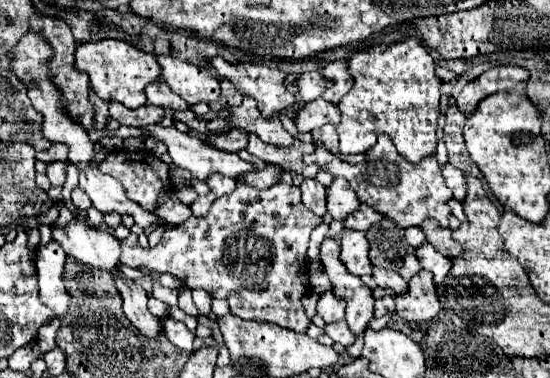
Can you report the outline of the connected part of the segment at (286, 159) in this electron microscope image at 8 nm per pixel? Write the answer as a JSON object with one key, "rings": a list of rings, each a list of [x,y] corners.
{"rings":[[[249,135],[249,143],[245,149],[269,165],[279,165],[285,171],[295,171],[303,177],[315,177],[319,171],[317,165],[303,163],[303,155],[313,153],[315,147],[309,143],[301,143],[299,139],[295,139],[295,143],[289,147],[275,147],[275,145],[263,143],[257,135]]]}

